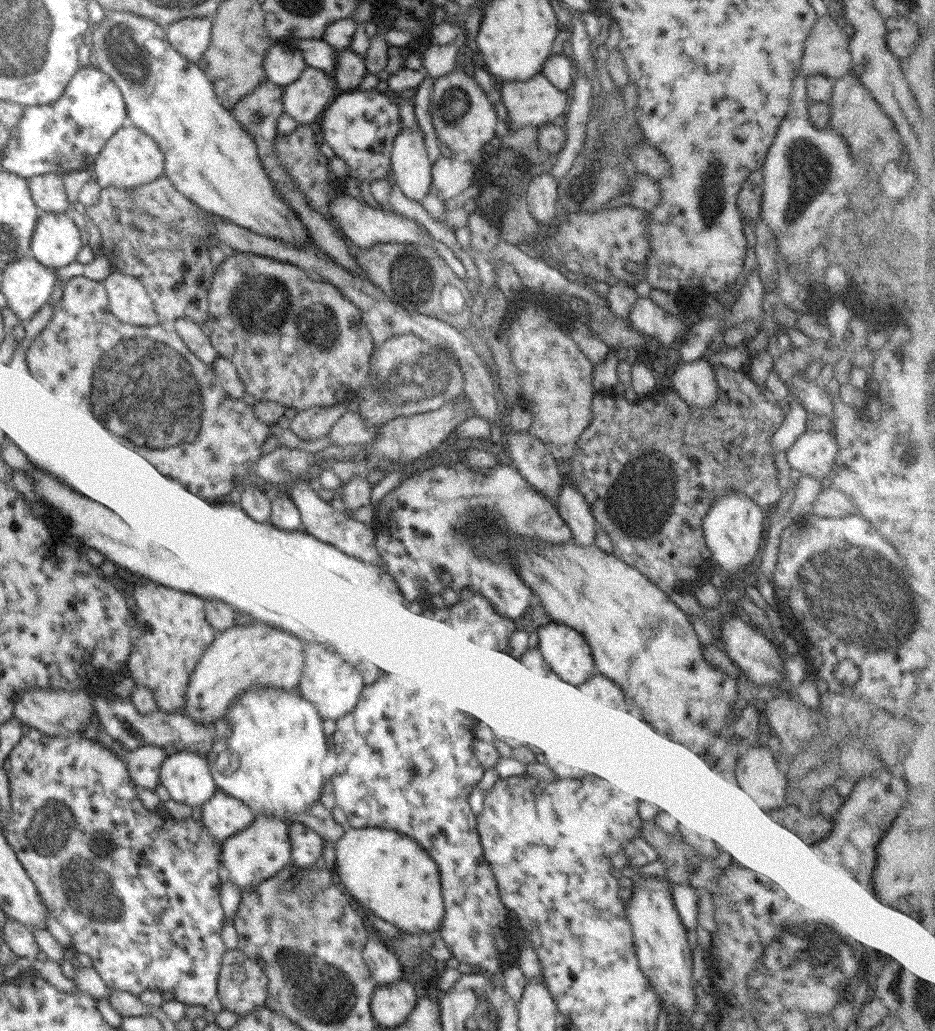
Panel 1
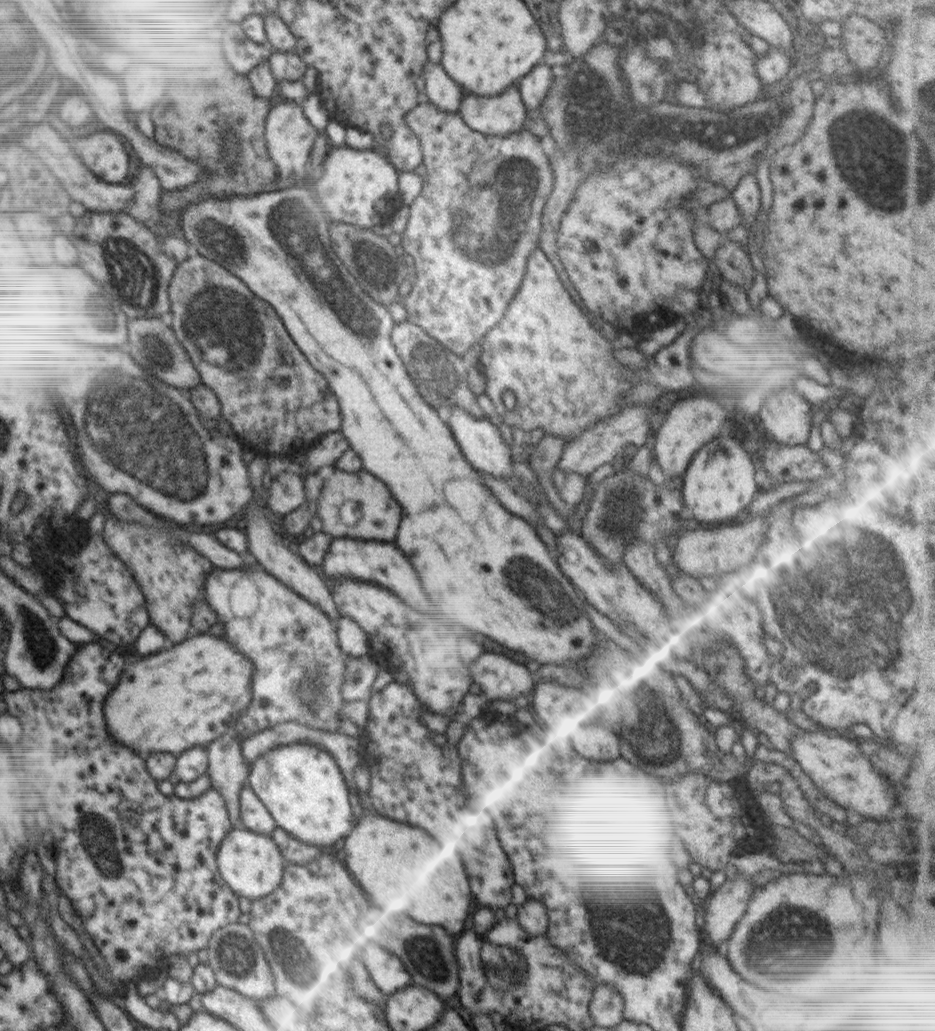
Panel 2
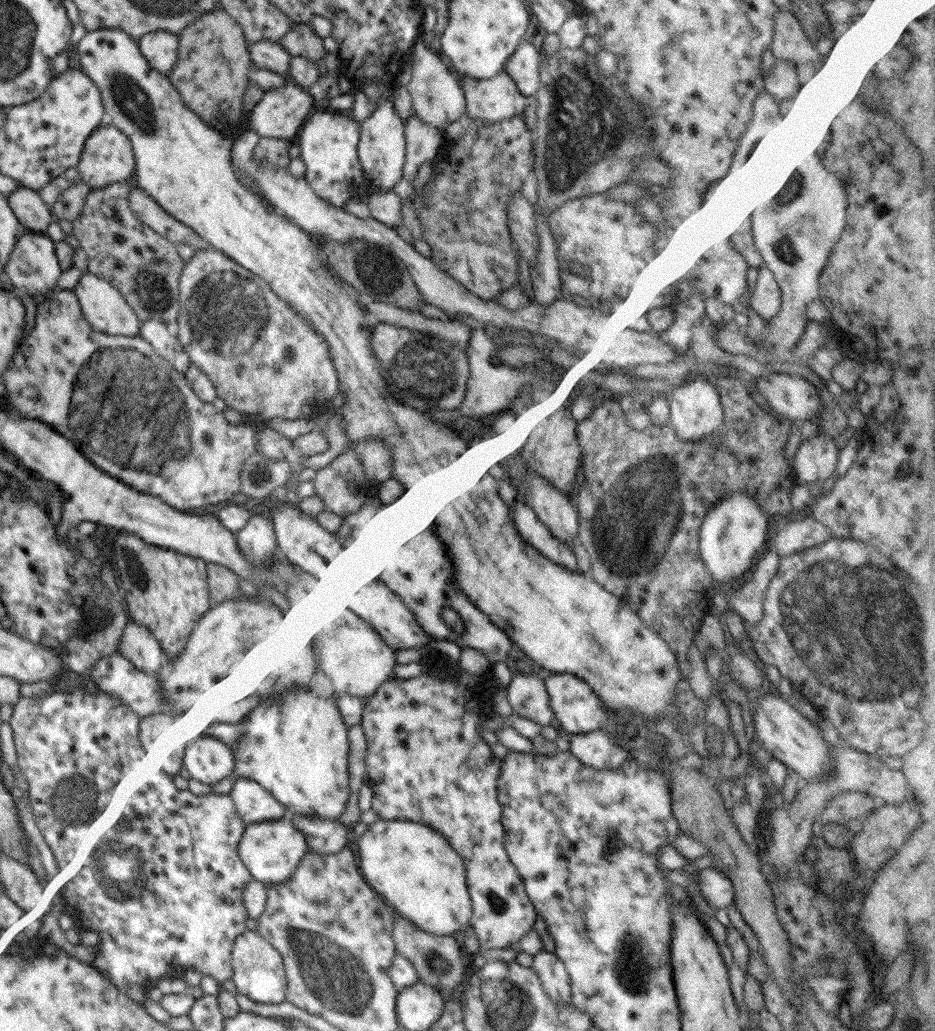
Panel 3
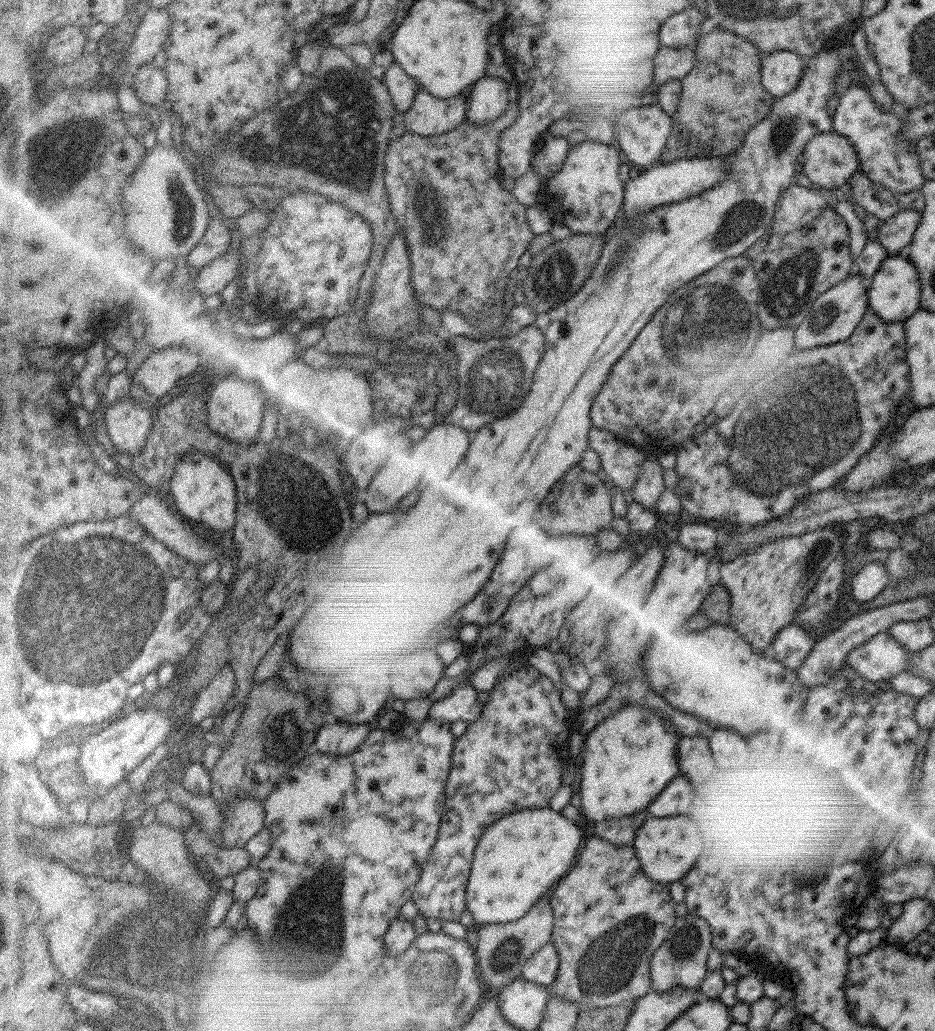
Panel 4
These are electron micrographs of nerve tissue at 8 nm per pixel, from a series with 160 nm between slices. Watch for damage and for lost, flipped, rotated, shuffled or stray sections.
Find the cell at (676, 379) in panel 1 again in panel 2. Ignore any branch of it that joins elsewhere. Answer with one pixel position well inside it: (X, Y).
(695, 420)

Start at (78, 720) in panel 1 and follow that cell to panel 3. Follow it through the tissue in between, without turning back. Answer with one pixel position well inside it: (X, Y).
(4, 654)

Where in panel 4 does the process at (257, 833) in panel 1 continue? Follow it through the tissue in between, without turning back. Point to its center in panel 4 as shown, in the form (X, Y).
(665, 848)

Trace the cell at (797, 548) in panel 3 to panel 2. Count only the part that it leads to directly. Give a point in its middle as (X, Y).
(703, 553)

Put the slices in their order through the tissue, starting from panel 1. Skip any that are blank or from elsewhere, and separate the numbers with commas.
1, 3, 4, 2

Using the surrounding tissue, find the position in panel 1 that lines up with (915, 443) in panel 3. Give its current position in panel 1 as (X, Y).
(909, 423)

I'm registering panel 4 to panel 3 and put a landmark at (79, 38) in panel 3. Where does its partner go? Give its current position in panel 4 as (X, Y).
(851, 52)

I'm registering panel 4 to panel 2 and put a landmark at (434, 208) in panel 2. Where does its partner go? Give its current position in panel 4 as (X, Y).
(500, 207)

